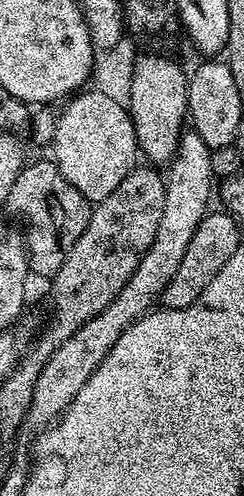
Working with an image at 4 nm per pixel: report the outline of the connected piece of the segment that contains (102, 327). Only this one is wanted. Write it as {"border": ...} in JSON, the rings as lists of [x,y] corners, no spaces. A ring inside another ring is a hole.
{"border":[[[187,130],[180,136],[175,157],[169,162],[169,169],[171,168],[171,170],[165,174],[167,186],[165,206],[161,210],[161,226],[157,226],[155,241],[152,242],[149,250],[141,258],[133,278],[129,278],[129,282],[121,288],[121,294],[117,294],[117,298],[113,298],[113,302],[109,306],[105,306],[105,310],[101,310],[101,314],[89,318],[89,322],[82,324],[73,334],[73,338],[61,342],[61,346],[57,346],[57,350],[51,355],[49,362],[45,362],[45,366],[37,378],[37,386],[33,390],[33,402],[29,404],[29,414],[25,416],[25,422],[21,429],[22,439],[25,438],[28,442],[34,441],[39,433],[47,431],[52,424],[56,423],[57,418],[62,416],[63,411],[73,402],[73,398],[79,393],[84,382],[94,374],[97,366],[101,366],[105,354],[109,354],[109,350],[113,350],[117,338],[121,338],[121,334],[125,334],[125,330],[129,330],[129,326],[133,322],[137,322],[140,317],[156,307],[157,301],[163,295],[165,286],[177,274],[177,270],[185,258],[185,250],[195,236],[197,226],[203,221],[204,216],[208,215],[209,207],[207,208],[207,203],[211,200],[211,180],[213,181],[215,176],[213,162],[211,161],[212,151],[213,149],[205,142],[205,138],[201,138],[201,134],[197,131]]]}

